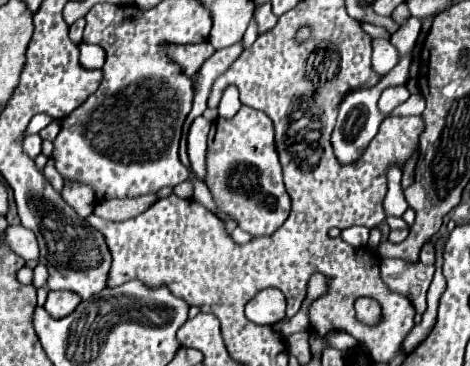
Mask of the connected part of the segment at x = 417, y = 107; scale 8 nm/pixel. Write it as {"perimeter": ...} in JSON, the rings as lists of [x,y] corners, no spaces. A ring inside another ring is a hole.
{"perimeter":[[[410,95],[410,99],[402,105],[398,105],[392,115],[420,115],[424,109],[424,97],[422,95]]]}

